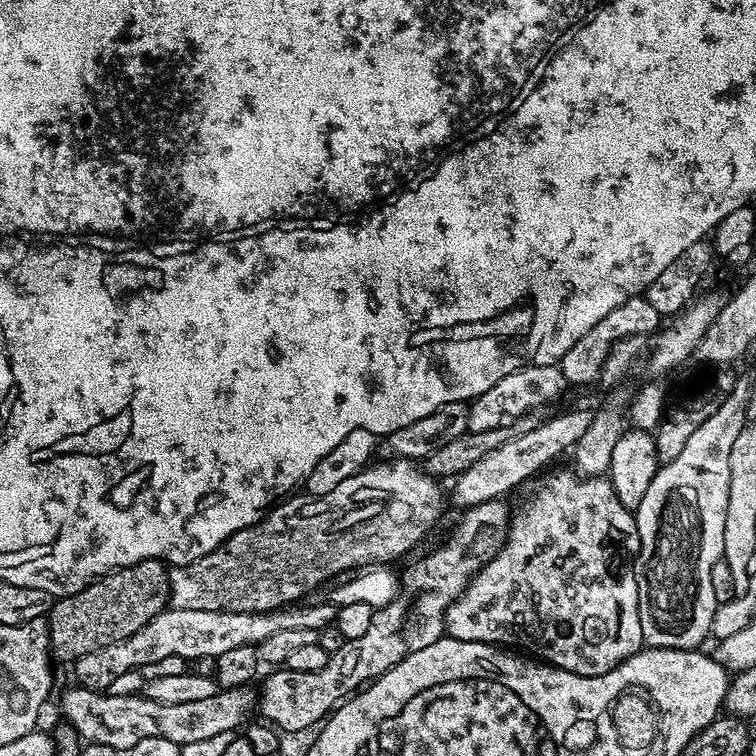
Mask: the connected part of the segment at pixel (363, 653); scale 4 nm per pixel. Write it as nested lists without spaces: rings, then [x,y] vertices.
[[[507,499],[482,502],[473,508],[463,509],[460,525],[456,533],[445,542],[441,548],[433,550],[429,556],[424,556],[408,572],[408,577],[403,577],[399,595],[385,608],[377,608],[372,613],[370,627],[362,638],[344,640],[337,652],[333,651],[328,657],[326,666],[317,672],[303,672],[302,670],[290,670],[287,666],[279,670],[272,670],[264,680],[264,685],[258,688],[258,712],[267,723],[275,726],[281,733],[304,732],[307,728],[315,729],[343,701],[353,695],[357,690],[363,689],[369,682],[378,679],[386,670],[398,666],[402,658],[414,654],[414,650],[422,650],[430,646],[430,642],[438,642],[445,635],[444,613],[447,612],[454,601],[462,595],[464,587],[469,580],[489,564],[500,553],[504,541],[508,539],[510,527],[510,508],[508,512]]]

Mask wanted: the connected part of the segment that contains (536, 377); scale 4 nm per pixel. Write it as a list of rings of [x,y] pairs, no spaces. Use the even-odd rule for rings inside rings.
[[[559,365],[522,367],[477,396],[468,407],[467,426],[472,433],[511,427],[522,414],[544,409],[567,390],[568,383]]]

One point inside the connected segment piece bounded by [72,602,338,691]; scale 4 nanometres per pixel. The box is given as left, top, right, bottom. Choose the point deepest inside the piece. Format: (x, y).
(172, 632)

